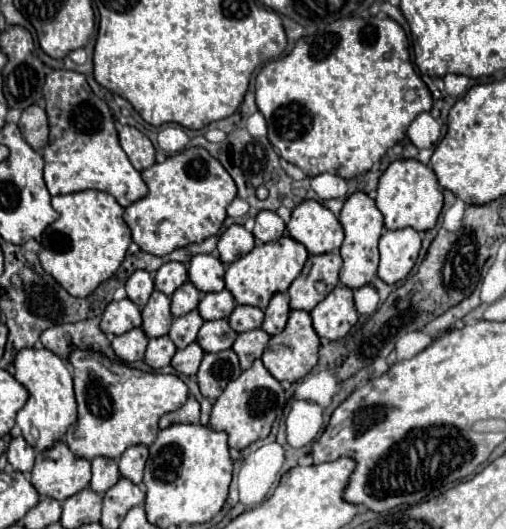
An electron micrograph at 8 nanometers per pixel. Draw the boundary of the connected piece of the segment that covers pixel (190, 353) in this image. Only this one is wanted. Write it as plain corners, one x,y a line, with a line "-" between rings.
190,343
186,349
178,349
172,357
172,367
182,375
194,375
202,361
202,347
198,343

